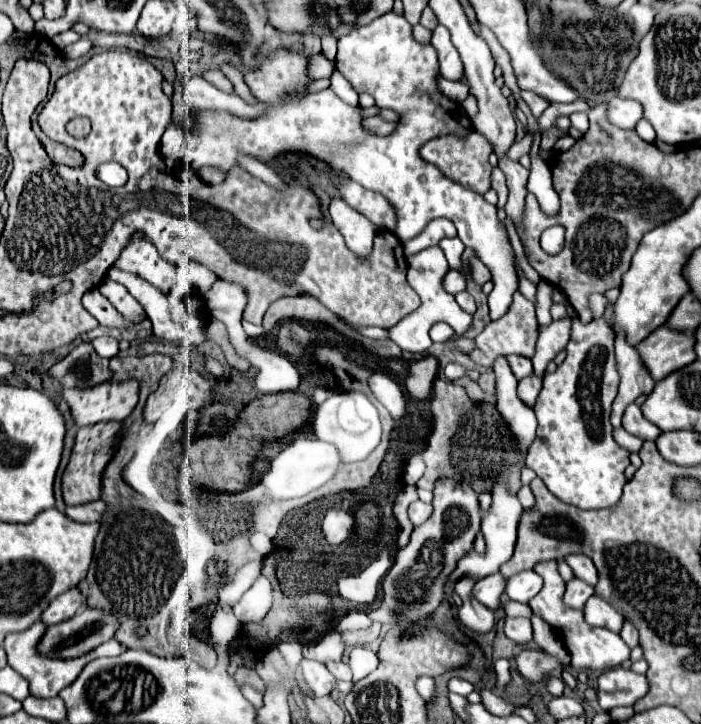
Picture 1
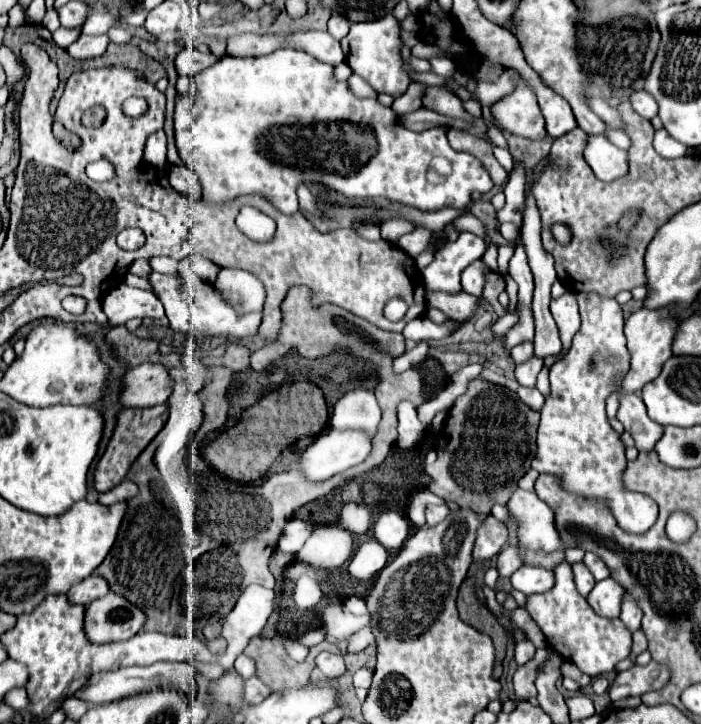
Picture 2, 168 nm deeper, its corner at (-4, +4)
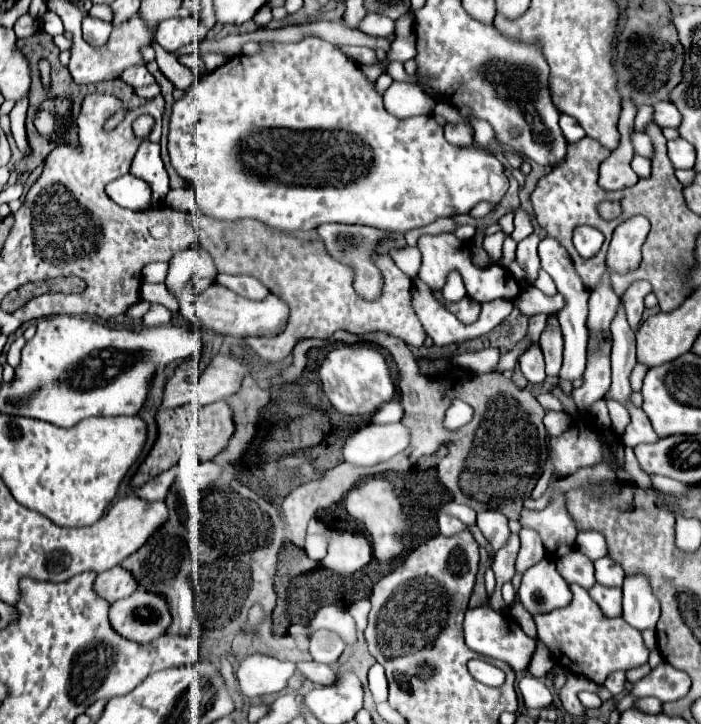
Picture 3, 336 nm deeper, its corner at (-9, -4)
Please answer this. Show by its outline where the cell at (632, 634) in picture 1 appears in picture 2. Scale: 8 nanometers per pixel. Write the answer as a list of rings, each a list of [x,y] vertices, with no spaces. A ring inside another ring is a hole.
[[[630,595],[624,597],[624,605],[622,605],[622,613],[620,613],[620,619],[622,623],[626,625],[626,629],[630,633],[638,631],[640,629],[640,619],[642,619],[642,613],[640,613],[640,607],[636,605],[636,601],[632,601]]]

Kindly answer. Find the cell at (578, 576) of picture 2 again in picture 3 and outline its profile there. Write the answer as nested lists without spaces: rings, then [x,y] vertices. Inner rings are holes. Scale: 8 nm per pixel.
[[[571,551],[569,555],[557,559],[557,571],[563,575],[567,583],[577,583],[585,589],[591,589],[595,585],[593,561],[585,557],[581,551]]]

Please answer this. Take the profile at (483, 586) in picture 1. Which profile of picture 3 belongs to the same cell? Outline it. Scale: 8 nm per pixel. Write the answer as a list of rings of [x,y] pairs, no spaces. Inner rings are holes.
[[[523,527],[519,531],[519,537],[521,537],[521,551],[517,555],[515,569],[519,573],[523,573],[523,571],[527,571],[529,567],[533,567],[537,561],[541,561],[545,557],[545,547],[541,543],[541,537],[533,529]]]

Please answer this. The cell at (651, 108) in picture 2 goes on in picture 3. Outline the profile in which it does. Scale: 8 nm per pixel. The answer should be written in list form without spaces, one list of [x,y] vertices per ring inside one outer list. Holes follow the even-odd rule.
[[[661,101],[659,105],[653,105],[653,109],[655,109],[655,123],[663,129],[663,127],[673,127],[673,129],[677,129],[679,125],[681,125],[681,113],[679,113],[679,109],[673,105],[673,103],[669,103],[669,101]]]

